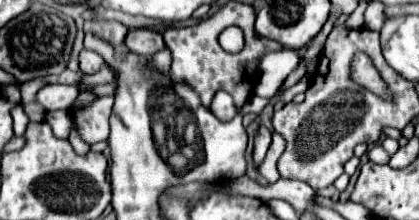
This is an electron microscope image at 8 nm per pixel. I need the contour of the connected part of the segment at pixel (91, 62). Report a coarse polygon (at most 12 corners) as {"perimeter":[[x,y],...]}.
{"perimeter":[[96,51],[80,53],[80,71],[92,75],[106,63]]}

